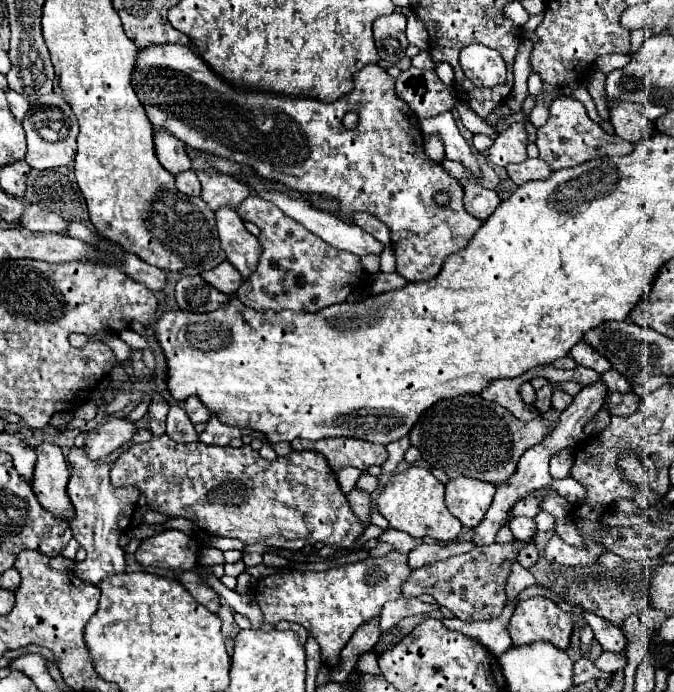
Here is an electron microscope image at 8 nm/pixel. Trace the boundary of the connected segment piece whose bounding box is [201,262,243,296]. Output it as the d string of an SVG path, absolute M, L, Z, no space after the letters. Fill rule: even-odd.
M221 262L219 266L207 270L201 274L211 286L215 286L219 292L227 292L227 296L235 294L239 290L239 286L243 284L243 276L229 264L229 262Z

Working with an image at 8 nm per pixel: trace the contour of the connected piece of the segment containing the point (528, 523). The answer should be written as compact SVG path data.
M515 516L515 518L511 518L509 520L509 528L511 528L513 536L519 538L519 540L531 540L537 534L535 520L527 518L527 516Z

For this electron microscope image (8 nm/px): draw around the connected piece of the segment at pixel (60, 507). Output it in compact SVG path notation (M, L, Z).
M41 444L35 452L37 464L33 474L33 492L47 512L51 512L57 520L69 522L75 518L75 510L67 496L69 468L65 456L55 444Z

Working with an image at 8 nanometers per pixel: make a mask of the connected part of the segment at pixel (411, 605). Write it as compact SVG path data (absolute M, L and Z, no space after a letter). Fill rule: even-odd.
M399 598L393 602L387 602L381 612L381 630L395 628L403 618L415 616L415 614L425 614L431 610L439 610L440 606L436 604L427 604L421 602L419 598Z

